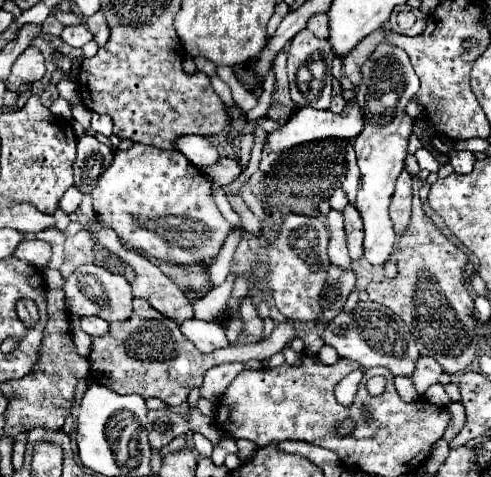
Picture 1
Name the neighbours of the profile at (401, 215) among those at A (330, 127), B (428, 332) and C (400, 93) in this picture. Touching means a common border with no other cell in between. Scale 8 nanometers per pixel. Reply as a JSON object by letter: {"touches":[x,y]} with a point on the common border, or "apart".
{"A":"apart","B":{"touches":[411,207]},"C":{"touches":[390,202]}}

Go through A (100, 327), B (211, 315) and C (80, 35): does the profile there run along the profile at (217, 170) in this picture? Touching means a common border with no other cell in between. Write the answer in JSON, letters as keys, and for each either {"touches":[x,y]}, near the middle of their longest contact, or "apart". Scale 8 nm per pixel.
{"A":"apart","B":"apart","C":"apart"}

